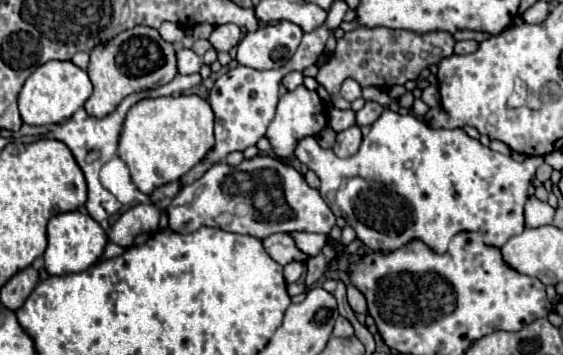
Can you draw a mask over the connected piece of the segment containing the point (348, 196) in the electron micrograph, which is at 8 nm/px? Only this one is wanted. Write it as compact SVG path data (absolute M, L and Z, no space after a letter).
M386 109L386 111L380 115L380 119L376 119L376 123L372 125L370 133L364 137L364 141L362 141L358 153L352 155L352 157L346 157L346 159L336 157L334 151L322 149L322 147L316 143L314 137L300 139L300 143L296 143L294 155L298 157L300 163L308 165L308 167L320 177L320 195L322 195L324 201L330 205L330 209L336 213L336 217L344 217L344 219L348 221L348 225L354 227L358 239L364 243L364 247L366 247L368 251L394 251L394 249L406 245L406 243L412 241L412 239L422 239L422 241L424 241L428 247L432 247L436 253L444 253L446 247L448 247L448 239L444 239L444 225L448 223L448 219L454 219L454 221L458 219L458 221L462 221L462 223L464 223L462 229L472 229L472 227L474 227L474 229L480 229L480 231L484 233L484 241L486 241L488 245L502 247L510 237L514 237L514 235L518 235L518 233L524 231L524 203L526 203L526 199L528 199L528 187L530 187L530 183L532 183L532 177L534 177L534 173L536 173L536 167L544 163L542 157L526 157L524 161L514 161L514 159L508 157L508 155L502 155L502 153L492 151L490 147L484 147L480 141L468 137L462 129L432 129L432 127L428 127L422 119L418 119L418 117L410 115L410 113L408 113L408 115L398 115L398 113L390 111L390 109Z

